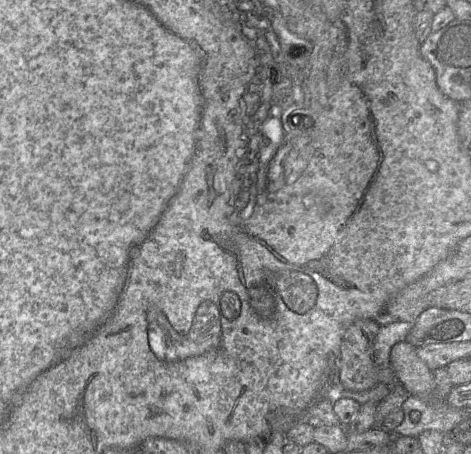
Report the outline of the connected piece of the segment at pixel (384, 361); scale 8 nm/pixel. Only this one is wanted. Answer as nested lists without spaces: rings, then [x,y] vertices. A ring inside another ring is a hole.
[[[393,322],[380,326],[374,342],[374,361],[381,368],[390,366],[390,351],[392,347],[405,342],[412,324],[407,322]]]

